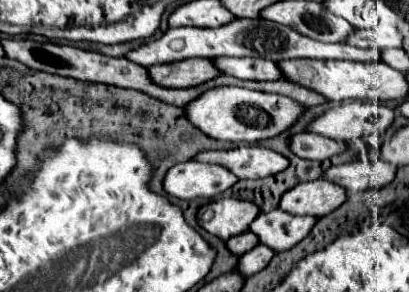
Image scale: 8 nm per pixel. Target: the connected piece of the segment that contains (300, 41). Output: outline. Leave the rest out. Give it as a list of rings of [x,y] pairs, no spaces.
[[[240,18],[220,28],[170,28],[162,38],[148,42],[126,54],[128,60],[140,66],[170,64],[188,58],[218,58],[218,56],[256,56],[274,62],[288,58],[320,58],[320,60],[356,60],[356,62],[380,62],[378,50],[362,50],[350,44],[326,44],[294,32],[288,26],[258,18]]]

